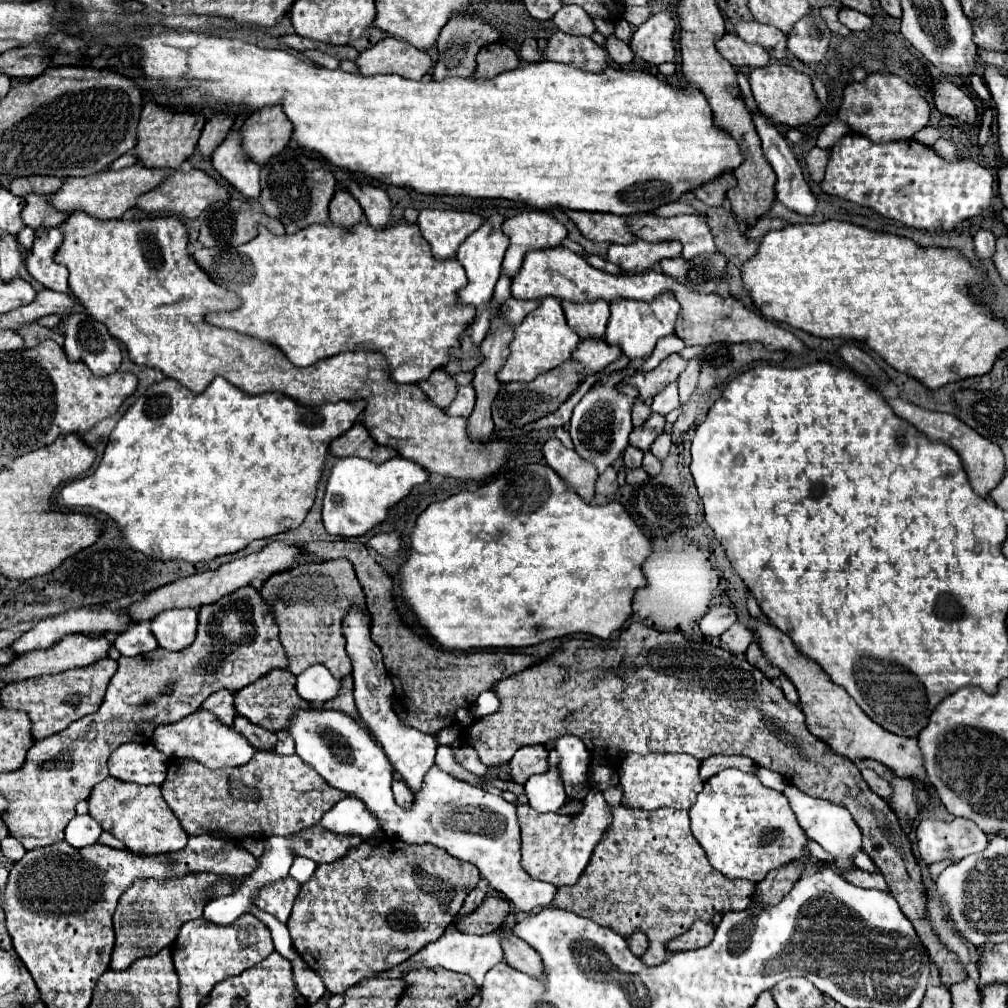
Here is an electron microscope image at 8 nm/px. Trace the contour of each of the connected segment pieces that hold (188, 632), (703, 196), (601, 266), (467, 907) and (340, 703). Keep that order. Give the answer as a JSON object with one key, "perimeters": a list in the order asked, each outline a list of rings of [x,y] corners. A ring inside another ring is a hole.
{"perimeters":[[[[173,608],[151,620],[151,632],[165,650],[183,650],[193,644],[199,608]]],[[[727,172],[727,174],[717,176],[713,182],[705,182],[703,186],[693,188],[691,192],[693,192],[701,202],[705,202],[707,206],[721,206],[723,198],[725,198],[725,192],[727,192],[729,188],[733,188],[735,184],[737,184],[737,182],[735,182],[733,174]]],[[[587,256],[587,262],[589,264],[593,264],[593,268],[597,268],[597,270],[603,270],[603,272],[607,272],[607,274],[619,274],[621,270],[619,270],[619,266],[613,266],[613,264],[609,264],[605,258],[601,258],[601,256]]],[[[481,878],[479,884],[477,884],[477,886],[469,892],[469,896],[465,898],[465,904],[463,904],[463,908],[459,910],[459,914],[463,916],[463,914],[473,912],[473,910],[483,902],[483,898],[485,898],[485,894],[487,894],[487,888],[489,888],[489,884],[485,882],[485,878]]],[[[351,676],[341,678],[341,692],[337,694],[337,698],[331,698],[331,702],[325,702],[323,706],[325,706],[325,708],[343,710],[343,712],[351,714],[353,718],[359,718],[359,716],[357,716],[355,702],[353,702],[353,678],[351,678]]]]}

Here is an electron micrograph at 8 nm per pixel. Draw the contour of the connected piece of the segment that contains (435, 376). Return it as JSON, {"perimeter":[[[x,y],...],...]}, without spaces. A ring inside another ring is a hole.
{"perimeter":[[[441,368],[433,370],[433,374],[431,374],[429,378],[421,380],[419,388],[421,388],[421,390],[427,394],[427,398],[429,398],[435,406],[439,406],[439,408],[447,408],[447,406],[453,402],[455,394],[457,394],[457,386],[455,386],[453,378],[447,376]]]}

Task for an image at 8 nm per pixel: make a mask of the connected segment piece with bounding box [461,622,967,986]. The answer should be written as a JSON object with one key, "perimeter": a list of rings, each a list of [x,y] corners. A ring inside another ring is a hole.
{"perimeter":[[[633,622],[631,628],[623,630],[617,640],[597,642],[573,638],[545,660],[495,682],[491,690],[501,702],[499,710],[495,714],[473,720],[461,736],[467,746],[475,748],[479,760],[487,768],[507,764],[521,746],[545,744],[563,734],[573,734],[585,742],[591,754],[605,754],[605,750],[611,748],[637,754],[649,754],[653,750],[685,752],[695,756],[697,760],[705,760],[717,754],[741,754],[751,758],[757,766],[779,772],[789,784],[793,784],[801,792],[813,798],[827,798],[835,804],[845,806],[863,832],[863,852],[871,856],[879,872],[885,876],[889,892],[899,902],[901,912],[915,926],[915,932],[927,946],[931,960],[937,962],[941,970],[941,982],[949,986],[961,982],[967,976],[963,966],[953,958],[953,954],[941,946],[941,942],[933,934],[931,924],[927,922],[927,898],[923,892],[921,870],[911,852],[911,842],[905,836],[889,804],[867,786],[855,762],[833,754],[827,744],[823,744],[807,730],[803,712],[797,706],[789,704],[781,688],[767,680],[763,672],[759,672],[747,660],[739,660],[731,652],[713,644],[687,640],[679,632],[657,632],[653,628],[641,626],[639,622]]]}

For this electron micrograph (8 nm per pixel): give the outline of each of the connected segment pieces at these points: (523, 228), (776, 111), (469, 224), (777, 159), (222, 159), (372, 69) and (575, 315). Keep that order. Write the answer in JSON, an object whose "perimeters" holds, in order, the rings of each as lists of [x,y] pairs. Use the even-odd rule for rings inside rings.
{"perimeters":[[[[541,210],[521,212],[503,222],[503,234],[509,236],[509,248],[503,260],[503,272],[515,278],[523,258],[529,250],[555,248],[567,238],[567,230],[561,222]]],[[[769,64],[765,68],[753,68],[749,72],[749,84],[759,110],[775,124],[787,124],[795,128],[811,122],[811,118],[815,118],[821,110],[811,86],[811,78],[807,74],[793,70],[787,64]]],[[[421,210],[417,226],[431,244],[433,258],[455,258],[457,248],[483,224],[479,214],[457,210]]],[[[753,114],[753,122],[757,126],[757,134],[761,138],[761,144],[763,144],[763,154],[767,158],[767,162],[771,164],[771,168],[775,170],[777,174],[777,184],[775,184],[775,192],[777,192],[777,200],[783,202],[789,210],[801,214],[801,216],[813,216],[817,212],[817,200],[809,188],[809,184],[805,182],[803,178],[803,172],[801,172],[801,166],[797,164],[791,148],[787,146],[785,138],[775,130],[775,126],[763,116],[763,114]]],[[[237,130],[227,134],[211,156],[213,168],[247,200],[259,200],[259,166],[241,152],[241,136]]],[[[389,36],[361,52],[355,64],[363,76],[399,74],[409,80],[421,80],[431,70],[433,60],[427,52],[411,46],[409,42]]],[[[561,302],[567,324],[579,334],[579,338],[603,338],[609,322],[607,302]]]]}

